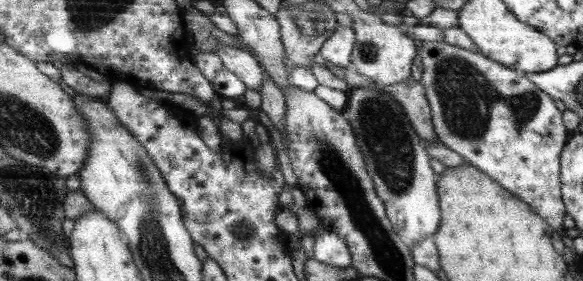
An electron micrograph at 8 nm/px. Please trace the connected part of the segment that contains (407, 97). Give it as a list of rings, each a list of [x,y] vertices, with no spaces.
[[[411,77],[397,85],[379,87],[379,89],[386,91],[402,107],[423,145],[437,142],[437,134],[434,133],[430,118],[430,105],[427,102],[425,87],[422,83]]]

